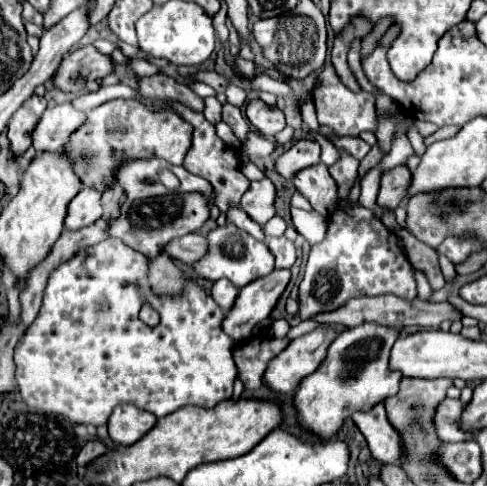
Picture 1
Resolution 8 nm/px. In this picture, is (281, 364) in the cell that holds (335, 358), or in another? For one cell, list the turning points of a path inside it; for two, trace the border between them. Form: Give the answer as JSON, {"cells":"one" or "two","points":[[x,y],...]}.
{"cells":"two","points":[[293,394],[299,387],[300,381],[306,375],[311,375],[318,368],[318,365],[326,356],[328,347],[335,341],[337,336]]}

